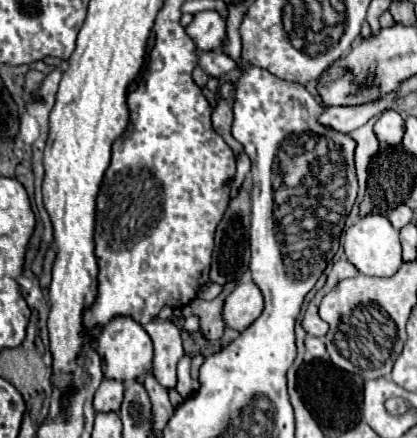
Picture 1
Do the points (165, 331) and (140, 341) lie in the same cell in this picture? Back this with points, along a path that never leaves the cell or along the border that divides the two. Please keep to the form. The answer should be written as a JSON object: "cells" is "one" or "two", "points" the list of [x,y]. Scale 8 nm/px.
{"cells":"two","points":[[143,325],[144,330],[148,332],[148,336],[150,336],[153,342],[153,360],[152,365],[150,366],[149,374]]}

